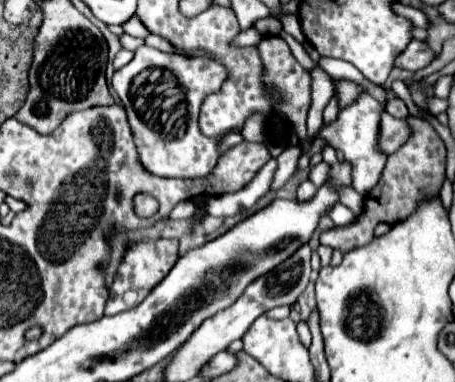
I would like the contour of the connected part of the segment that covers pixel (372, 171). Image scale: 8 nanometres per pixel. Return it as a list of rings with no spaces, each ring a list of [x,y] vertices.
[[[363,94],[355,104],[341,110],[333,124],[321,128],[319,132],[319,138],[329,140],[329,144],[335,150],[341,150],[345,160],[353,164],[353,188],[361,196],[367,196],[367,192],[379,182],[381,172],[385,168],[387,154],[379,150],[379,120],[381,120],[383,110],[385,106],[381,102],[377,102],[371,94]]]

